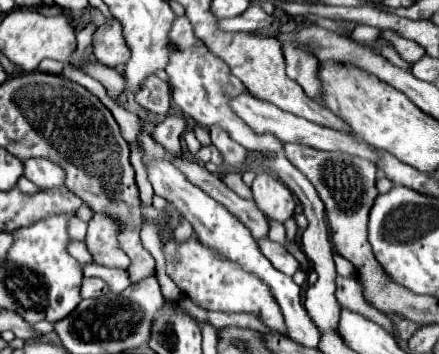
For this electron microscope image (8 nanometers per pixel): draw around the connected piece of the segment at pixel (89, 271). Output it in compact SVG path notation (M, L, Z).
M96 263L87 264L83 267L84 277L99 277L109 285L110 291L119 294L131 285L126 271L109 268Z

